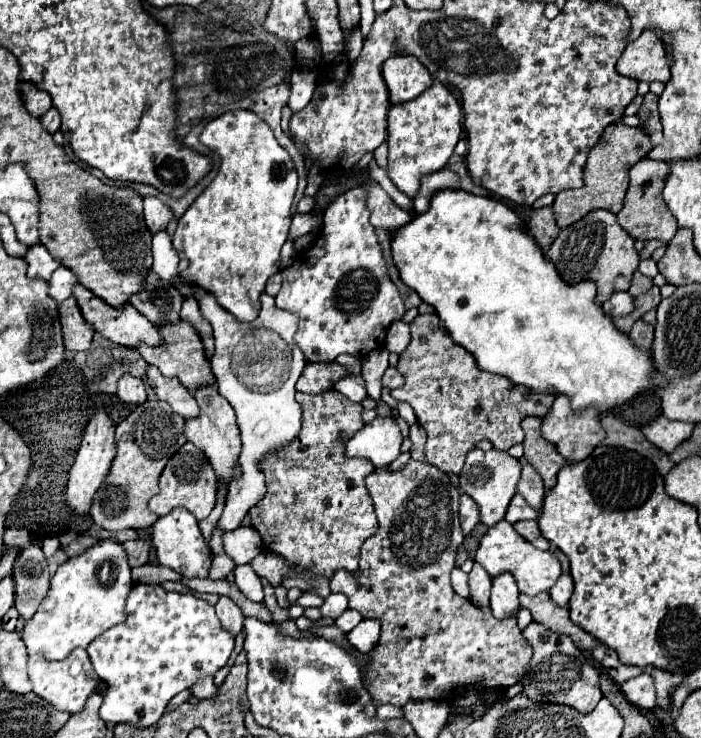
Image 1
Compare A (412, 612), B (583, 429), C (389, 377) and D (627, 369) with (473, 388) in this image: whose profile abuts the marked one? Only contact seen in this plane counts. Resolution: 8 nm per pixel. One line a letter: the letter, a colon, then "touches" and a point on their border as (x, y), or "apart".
A: touches (436, 467)
B: touches (550, 408)
C: touches (402, 377)
D: touches (484, 369)

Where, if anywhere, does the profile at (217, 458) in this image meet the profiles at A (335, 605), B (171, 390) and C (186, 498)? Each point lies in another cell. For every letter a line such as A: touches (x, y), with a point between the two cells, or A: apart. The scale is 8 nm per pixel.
A: apart
B: touches (197, 404)
C: touches (207, 458)

